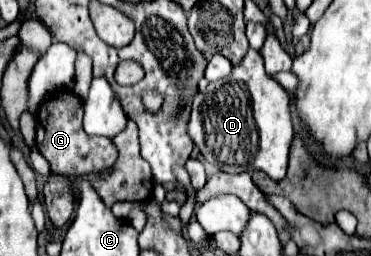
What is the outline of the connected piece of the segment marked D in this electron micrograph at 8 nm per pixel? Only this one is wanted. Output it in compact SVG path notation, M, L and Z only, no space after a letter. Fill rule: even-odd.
M248 49L244 59L234 65L226 79L208 83L206 91L198 91L192 103L188 135L200 149L202 157L220 171L264 171L270 179L280 181L286 175L288 149L294 137L290 95L264 71L262 55Z

